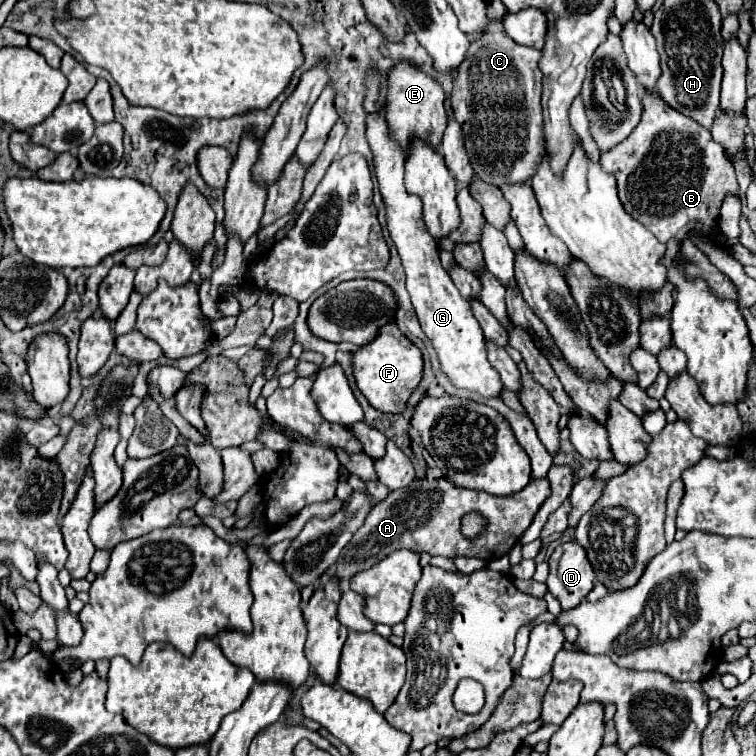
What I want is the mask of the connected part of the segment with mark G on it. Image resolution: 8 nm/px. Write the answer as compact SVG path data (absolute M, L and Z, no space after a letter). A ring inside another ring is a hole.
M371 72L367 76L367 140L373 150L373 164L375 164L375 176L379 180L379 190L387 206L387 224L391 238L399 250L405 274L407 274L407 290L415 308L415 314L419 318L419 324L425 332L425 336L431 340L437 358L441 362L443 374L449 378L449 382L455 388L477 392L485 398L501 396L503 384L497 376L497 370L489 364L487 352L485 352L485 338L481 332L481 326L477 324L471 304L461 298L459 290L455 288L451 276L443 270L439 262L439 250L431 234L421 224L421 200L413 194L407 194L403 184L403 162L405 156L401 148L389 138L385 116L377 114L375 98L379 90L377 72Z

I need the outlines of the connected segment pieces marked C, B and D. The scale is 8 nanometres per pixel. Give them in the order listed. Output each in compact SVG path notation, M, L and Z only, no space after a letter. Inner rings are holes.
M487 32L477 36L477 40L471 42L469 52L465 62L461 64L457 78L453 80L453 92L451 92L451 106L453 106L453 114L455 120L461 124L463 132L465 132L465 150L469 156L469 162L475 170L475 174L485 180L487 184L521 184L521 182L529 182L533 178L533 168L537 168L537 160L541 160L543 152L545 152L545 144L543 144L543 120L541 120L541 70L537 68L537 60L541 58L541 52L535 48L527 48L527 46L519 46L513 44L513 40L509 40L503 32Z
M651 92L643 94L643 116L639 126L629 138L605 152L599 164L617 178L619 200L625 212L639 220L659 240L677 236L677 232L691 222L691 234L701 236L703 232L705 238L719 240L723 236L721 230L717 232L721 204L729 194L739 198L735 170L731 160L725 158L721 144L713 142L709 130L681 116L681 112L661 102L659 94Z
M575 540L559 544L549 558L549 566L549 592L559 600L563 610L575 608L591 592L595 580L595 572L587 560L587 552Z

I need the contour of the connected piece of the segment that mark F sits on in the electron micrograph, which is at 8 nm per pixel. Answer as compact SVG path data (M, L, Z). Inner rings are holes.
M389 322L381 332L377 332L373 342L361 346L353 354L353 376L357 388L373 408L381 412L403 412L409 396L423 376L421 350L393 322Z

